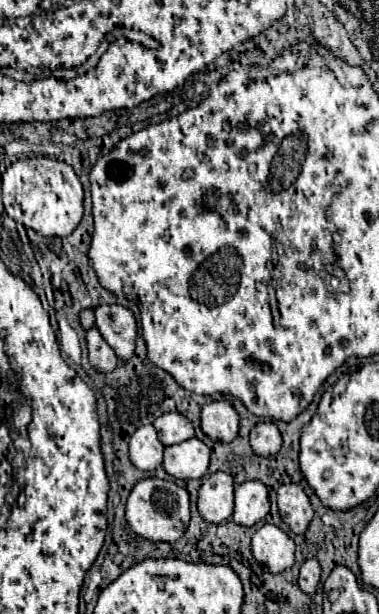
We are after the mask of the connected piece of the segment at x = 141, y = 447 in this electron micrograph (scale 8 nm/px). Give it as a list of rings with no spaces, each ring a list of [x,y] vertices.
[[[142,425],[130,439],[130,461],[142,471],[154,471],[162,463],[164,445],[152,425]]]

